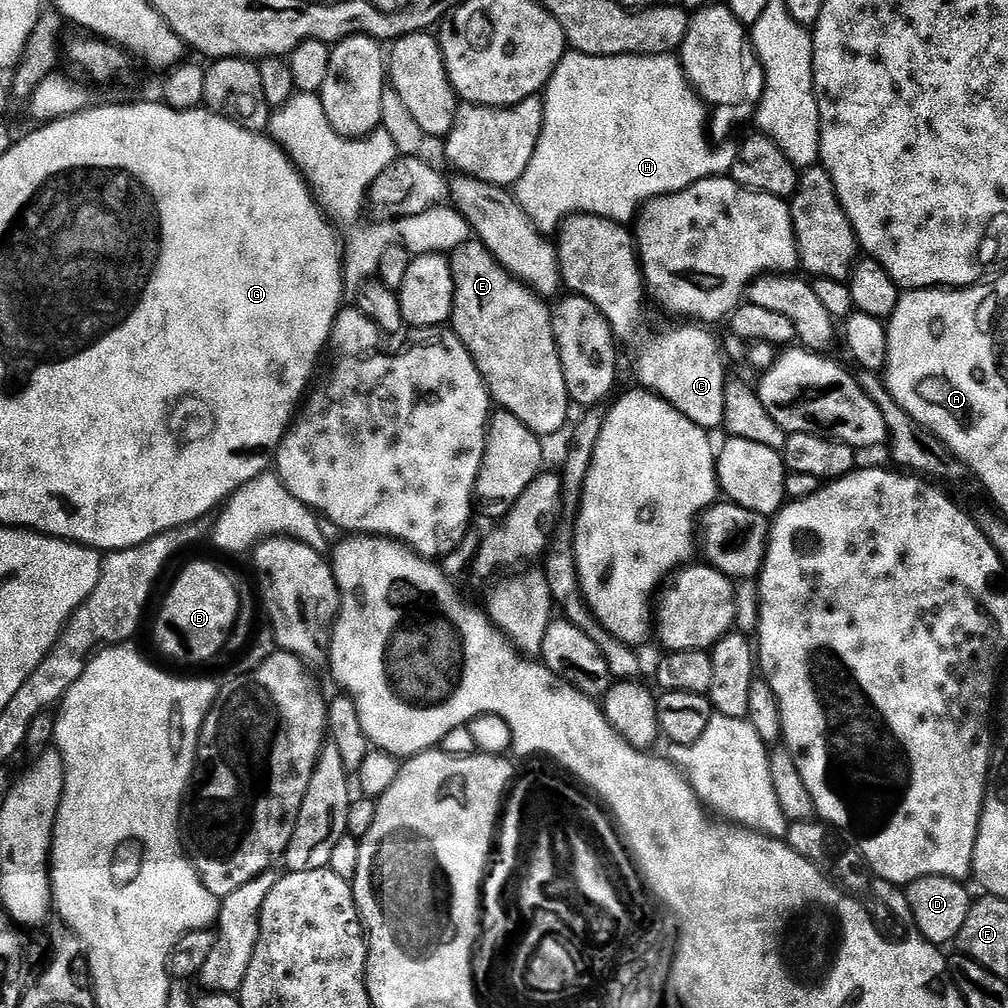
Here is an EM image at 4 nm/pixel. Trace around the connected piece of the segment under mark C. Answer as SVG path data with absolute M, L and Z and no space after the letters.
M676 323L680 324L664 328L641 342L636 352L636 380L640 383L637 385L675 406L699 428L719 429L724 422L726 390L730 383L720 344L699 323Z

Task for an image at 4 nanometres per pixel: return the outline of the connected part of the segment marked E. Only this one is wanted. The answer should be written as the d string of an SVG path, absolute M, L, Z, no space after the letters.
M469 238L462 246L458 246L455 252L451 253L450 259L456 282L450 328L474 358L493 401L503 411L517 416L535 436L547 438L562 431L568 420L570 401L552 329L552 308L544 305L547 303L532 289L509 274L492 257L490 250L486 250L486 246L475 238Z

